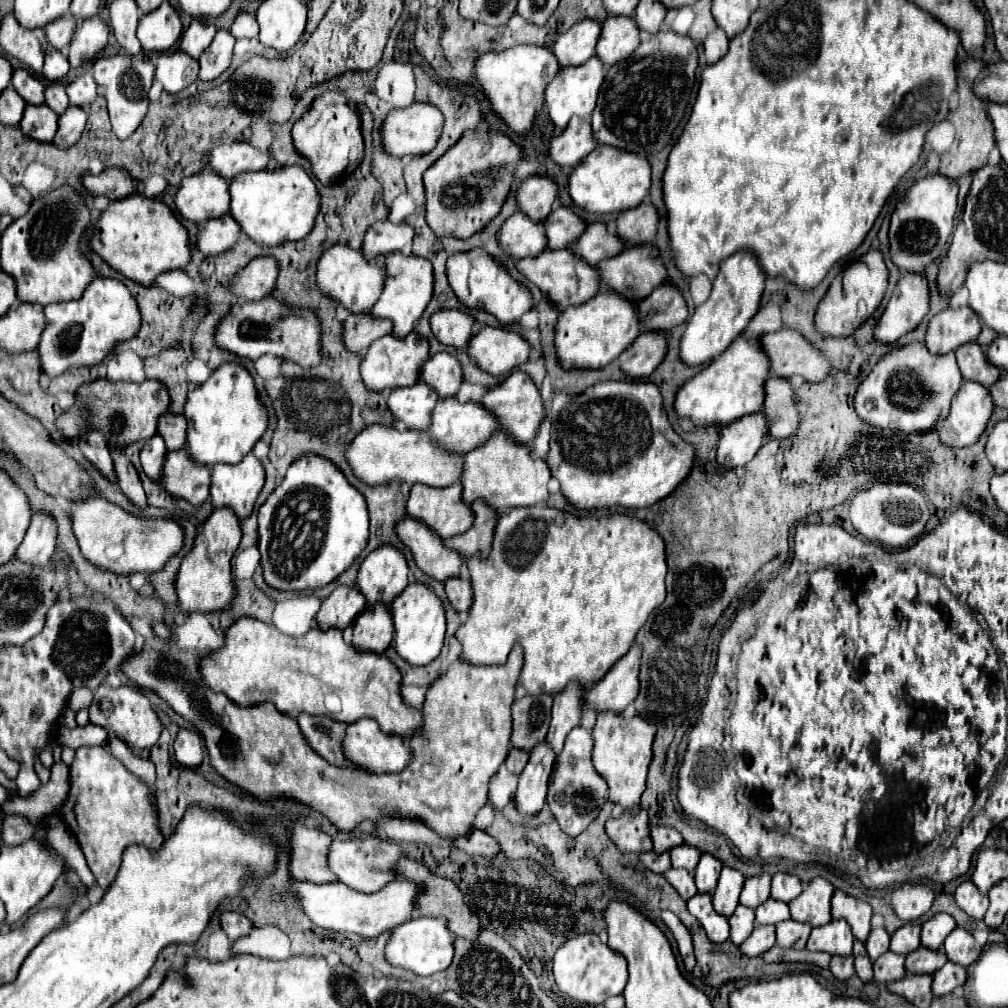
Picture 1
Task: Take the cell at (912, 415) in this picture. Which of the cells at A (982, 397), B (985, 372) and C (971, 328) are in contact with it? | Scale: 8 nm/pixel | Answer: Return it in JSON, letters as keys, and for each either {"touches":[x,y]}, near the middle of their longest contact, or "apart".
{"A":{"touches":[949,407]},"B":{"touches":[958,367]},"C":{"touches":[936,354]}}

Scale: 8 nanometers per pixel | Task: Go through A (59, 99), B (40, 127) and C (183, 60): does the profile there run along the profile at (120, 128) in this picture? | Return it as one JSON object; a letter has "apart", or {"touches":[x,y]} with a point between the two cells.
{"A":"apart","B":"apart","C":{"touches":[153,71]}}

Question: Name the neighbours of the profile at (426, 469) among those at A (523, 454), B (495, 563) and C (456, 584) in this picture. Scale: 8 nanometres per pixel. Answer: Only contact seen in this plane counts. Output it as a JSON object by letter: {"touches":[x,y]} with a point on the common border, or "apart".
{"A":{"touches":[461,468]},"B":"apart","C":"apart"}

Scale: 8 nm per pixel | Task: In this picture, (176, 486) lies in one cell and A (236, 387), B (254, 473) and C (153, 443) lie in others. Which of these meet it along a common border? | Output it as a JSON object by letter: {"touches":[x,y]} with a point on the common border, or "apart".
{"A":{"touches":[193,461]},"B":{"touches":[209,484]},"C":{"touches":[162,466]}}

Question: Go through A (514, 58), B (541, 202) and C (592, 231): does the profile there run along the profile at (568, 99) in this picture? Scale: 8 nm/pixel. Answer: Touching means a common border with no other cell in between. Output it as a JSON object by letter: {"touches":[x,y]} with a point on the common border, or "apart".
{"A":{"touches":[547,84]},"B":"apart","C":"apart"}

